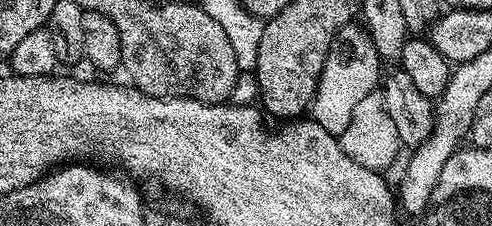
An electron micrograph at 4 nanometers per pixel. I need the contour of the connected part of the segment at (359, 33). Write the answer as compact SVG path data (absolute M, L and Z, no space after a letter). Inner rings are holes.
M364 26L341 27L327 53L327 61L323 61L323 73L319 77L317 92L311 104L311 118L323 125L327 133L340 137L343 129L351 125L351 113L355 113L359 101L363 101L363 97L367 97L372 91L378 90L383 79L381 66L381 54L369 40L369 32Z

